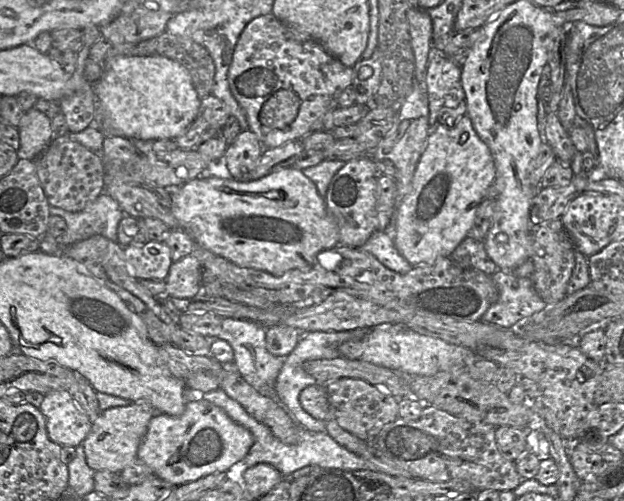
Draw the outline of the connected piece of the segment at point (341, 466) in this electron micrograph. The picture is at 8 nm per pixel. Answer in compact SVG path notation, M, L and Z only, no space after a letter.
M220 388L199 396L221 408L234 422L248 429L253 436L254 443L252 447L242 460L230 468L227 472L227 478L233 475L242 475L248 468L259 463L273 466L283 477L305 466L319 466L339 470L368 470L363 457L339 445L326 432L312 432L302 426L296 426L296 442L285 444L276 438L266 425L252 417L237 401L231 399Z

